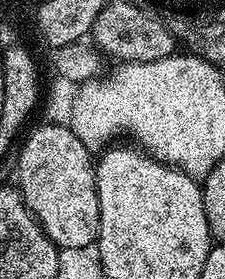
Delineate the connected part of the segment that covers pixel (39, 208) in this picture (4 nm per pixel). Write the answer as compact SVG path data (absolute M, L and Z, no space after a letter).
M42 123L27 138L22 138L17 170L17 188L29 211L49 235L52 243L61 249L89 247L99 239L101 207L99 188L95 182L95 161L92 150L77 139L66 125Z

